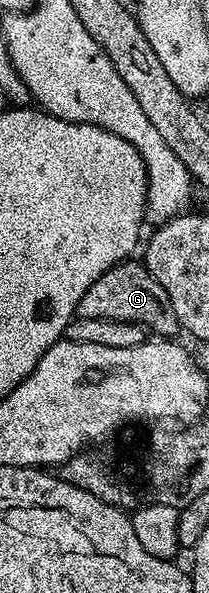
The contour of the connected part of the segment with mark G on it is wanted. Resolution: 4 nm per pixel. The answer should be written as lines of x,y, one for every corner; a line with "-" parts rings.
128,258
122,264
115,264
105,270
105,274
101,274
101,278
97,278
97,282
93,282
89,290
85,290
85,298
81,298
77,316
80,320
138,324
148,333
156,332
154,335
159,338
174,337
174,332
181,328
177,314
169,302
169,294
165,294
161,282
157,282
157,278
149,274
146,264
135,258

